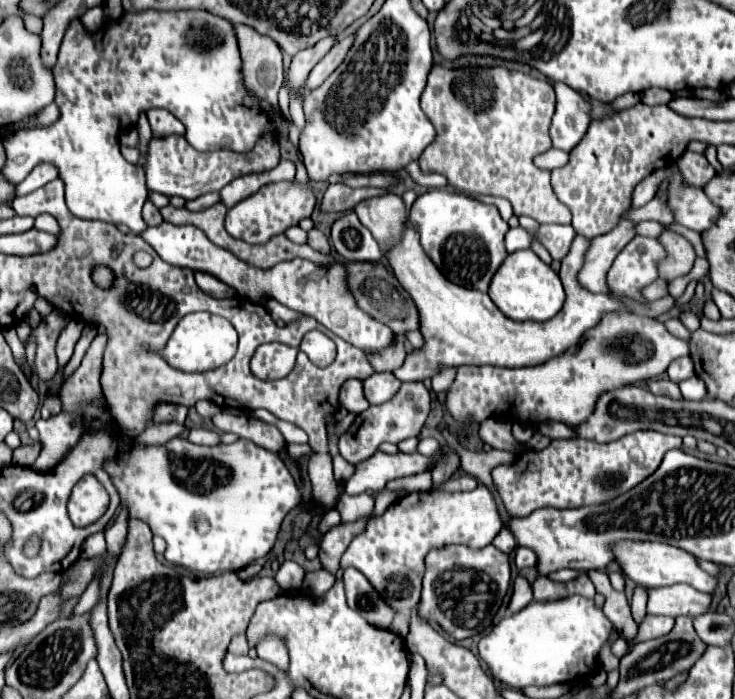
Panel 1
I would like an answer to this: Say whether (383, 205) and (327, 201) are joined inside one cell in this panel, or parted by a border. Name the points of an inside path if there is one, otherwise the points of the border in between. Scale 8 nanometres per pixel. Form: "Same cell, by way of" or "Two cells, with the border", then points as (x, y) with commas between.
Two cells, with the border (354, 209), (360, 202), (363, 202), (364, 200), (371, 199), (374, 197), (379, 197), (382, 194), (387, 194), (387, 192)

